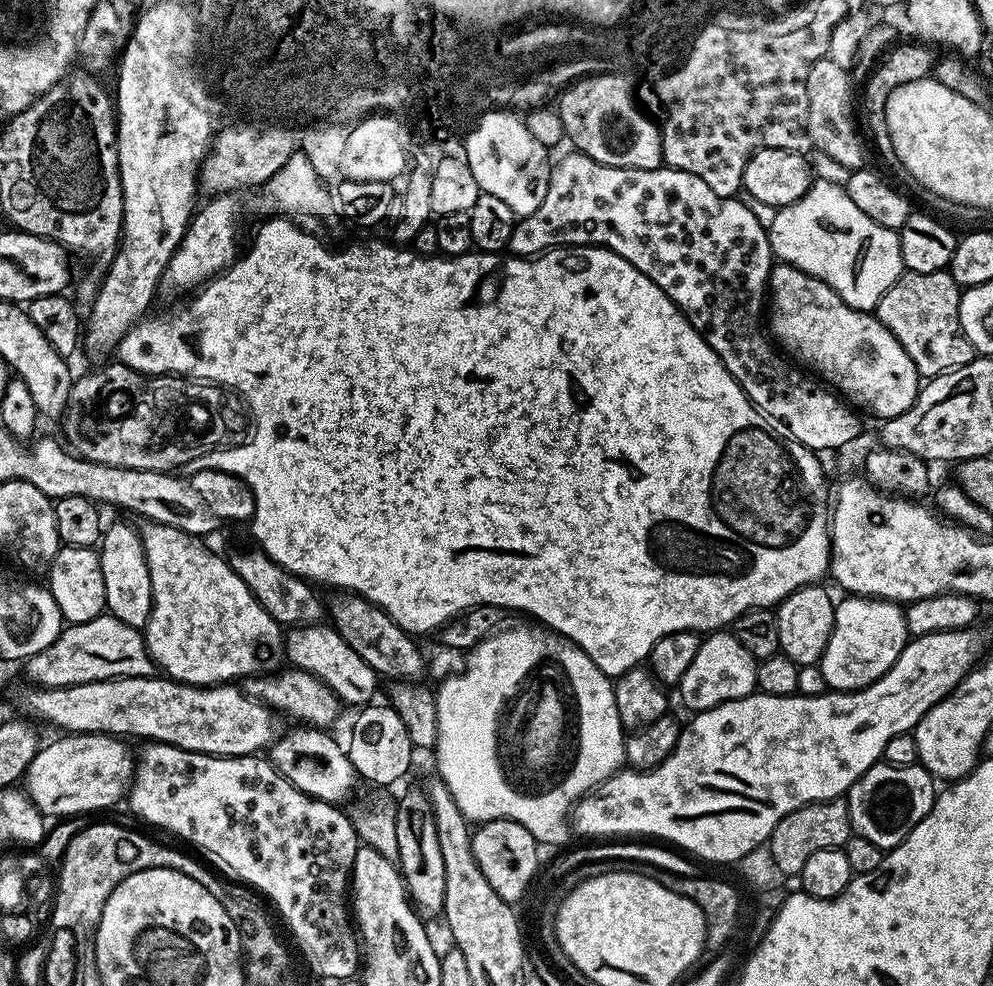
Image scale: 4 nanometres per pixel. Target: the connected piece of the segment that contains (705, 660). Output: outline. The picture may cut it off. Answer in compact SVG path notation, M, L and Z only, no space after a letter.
M717 630L707 633L698 646L698 654L694 654L694 662L682 674L678 691L680 700L689 708L689 713L705 712L722 702L737 700L743 696L751 696L757 691L757 660L745 650L734 638L731 631Z

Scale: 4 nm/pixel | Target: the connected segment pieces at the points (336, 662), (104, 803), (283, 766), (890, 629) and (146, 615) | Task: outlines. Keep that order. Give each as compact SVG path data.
M319 623L296 626L289 632L292 633L289 636L287 633L282 640L282 652L286 660L288 656L287 663L293 668L301 668L314 678L318 678L336 695L341 705L364 706L375 697L372 695L375 694L376 683L378 683L376 671L366 666L362 658L358 658L358 653L346 643L346 638L337 634L335 628Z
M102 732L61 735L61 740L45 743L34 754L22 777L23 791L45 818L76 816L79 812L100 812L125 799L132 782L134 752L119 736Z
M296 726L293 732L285 731L270 749L270 762L302 794L327 804L343 805L343 800L358 785L356 768L350 762L345 745L331 736L331 731L311 726Z
M851 594L843 598L844 601L836 604L830 642L826 642L819 665L822 674L826 674L829 689L856 692L882 678L882 674L898 662L898 654L902 654L910 637L901 605L891 600L873 600Z
M109 523L103 529L98 551L102 566L102 582L106 582L107 611L132 628L143 629L148 623L152 609L152 587L139 531L128 524Z

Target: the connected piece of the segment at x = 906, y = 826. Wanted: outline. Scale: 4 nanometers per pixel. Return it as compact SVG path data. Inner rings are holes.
M877 762L873 768L866 770L866 774L862 774L862 778L855 780L846 793L853 833L870 838L870 842L879 848L897 848L906 834L910 834L910 830L914 830L914 826L930 814L938 795L935 786L933 776L919 762L910 766Z

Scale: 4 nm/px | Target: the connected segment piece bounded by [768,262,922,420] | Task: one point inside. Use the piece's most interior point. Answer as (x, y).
(851, 351)

